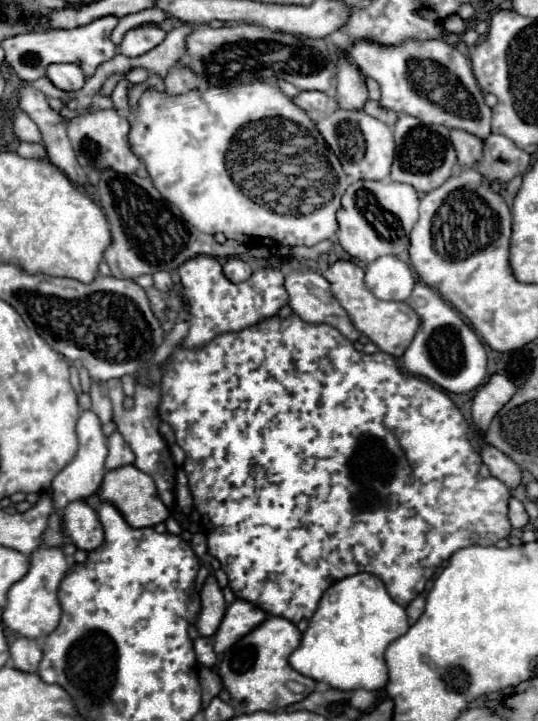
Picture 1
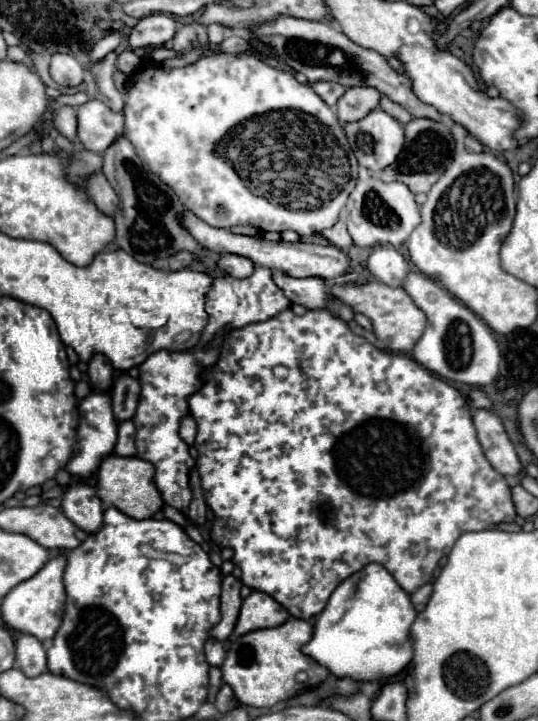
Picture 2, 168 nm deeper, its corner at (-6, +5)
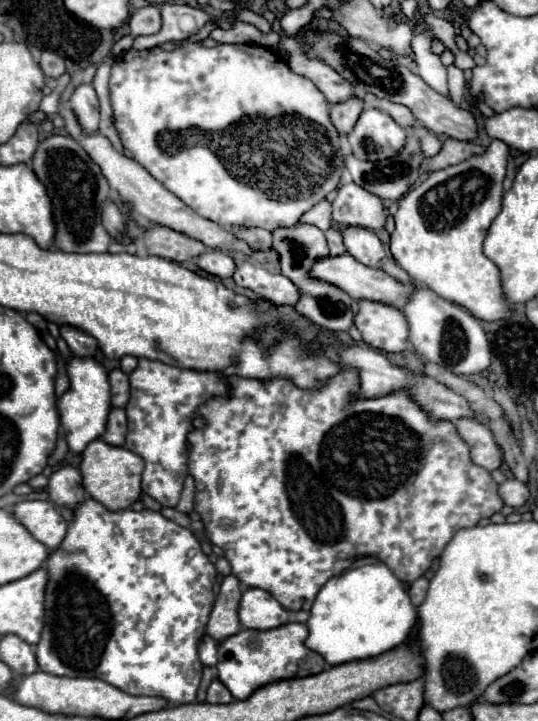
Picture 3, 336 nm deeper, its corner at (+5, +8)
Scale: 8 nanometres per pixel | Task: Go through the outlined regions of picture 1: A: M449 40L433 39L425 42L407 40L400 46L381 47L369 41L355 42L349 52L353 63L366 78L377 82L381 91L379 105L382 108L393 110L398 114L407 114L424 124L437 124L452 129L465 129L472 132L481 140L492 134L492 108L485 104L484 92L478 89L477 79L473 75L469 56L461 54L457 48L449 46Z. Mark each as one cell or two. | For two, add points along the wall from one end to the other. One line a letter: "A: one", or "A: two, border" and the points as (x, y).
A: one

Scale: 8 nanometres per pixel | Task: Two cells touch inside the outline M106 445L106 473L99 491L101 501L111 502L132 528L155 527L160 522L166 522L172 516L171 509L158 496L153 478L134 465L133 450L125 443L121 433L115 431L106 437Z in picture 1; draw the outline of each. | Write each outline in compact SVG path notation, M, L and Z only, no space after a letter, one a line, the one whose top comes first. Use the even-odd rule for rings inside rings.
M113 432L106 437L108 453L105 459L106 471L121 468L121 466L134 465L135 455L133 450L125 443L123 436L119 432Z
M132 464L106 471L99 496L101 501L111 502L132 528L155 527L172 516L171 509L158 496L153 478Z

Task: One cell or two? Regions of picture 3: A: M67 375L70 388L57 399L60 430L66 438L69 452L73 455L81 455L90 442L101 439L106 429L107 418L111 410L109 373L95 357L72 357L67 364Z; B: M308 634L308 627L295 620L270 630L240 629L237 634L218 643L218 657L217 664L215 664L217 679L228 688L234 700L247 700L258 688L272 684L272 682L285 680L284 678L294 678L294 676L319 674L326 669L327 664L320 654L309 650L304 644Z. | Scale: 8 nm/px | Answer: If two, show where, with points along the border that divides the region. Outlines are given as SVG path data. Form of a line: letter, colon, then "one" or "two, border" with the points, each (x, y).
A: one
B: one

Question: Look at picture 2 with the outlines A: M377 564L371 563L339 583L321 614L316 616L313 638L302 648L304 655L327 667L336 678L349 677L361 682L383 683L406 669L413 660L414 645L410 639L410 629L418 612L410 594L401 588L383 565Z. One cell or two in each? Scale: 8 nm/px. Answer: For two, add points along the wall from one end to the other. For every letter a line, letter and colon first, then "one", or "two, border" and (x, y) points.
A: one

